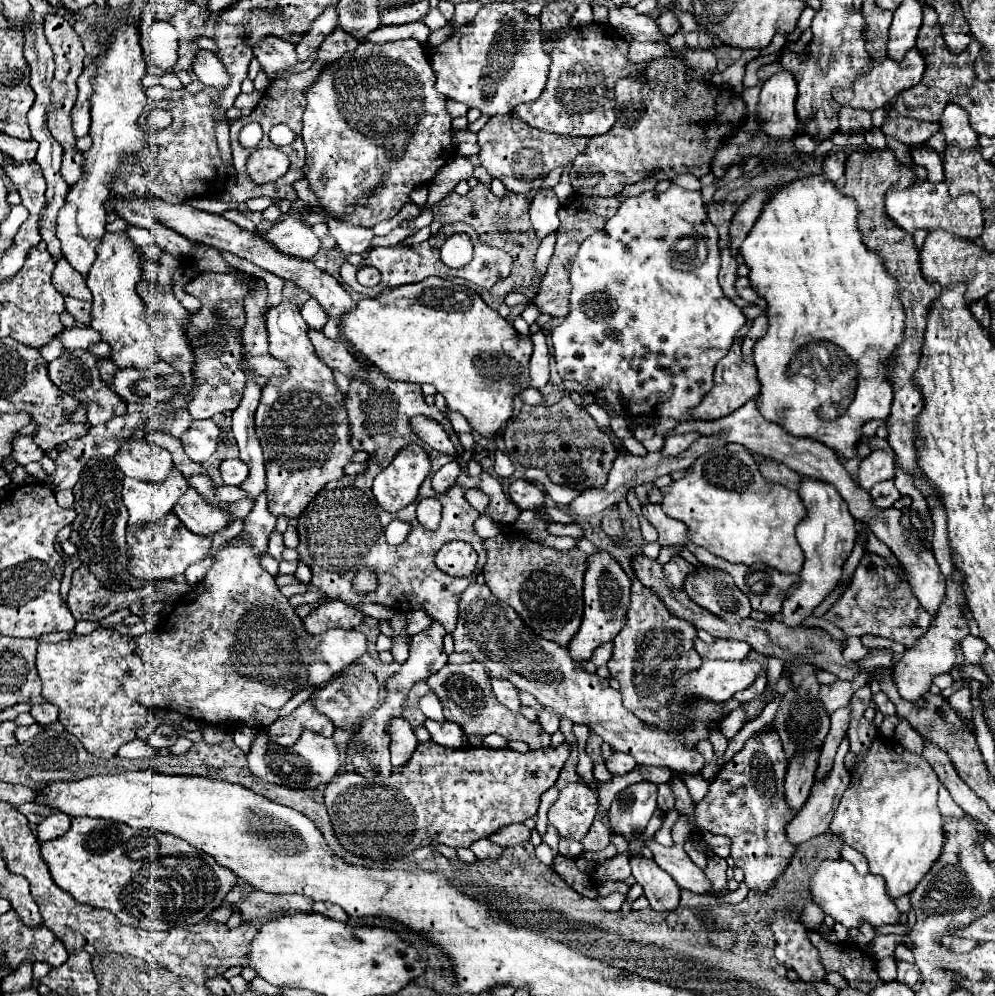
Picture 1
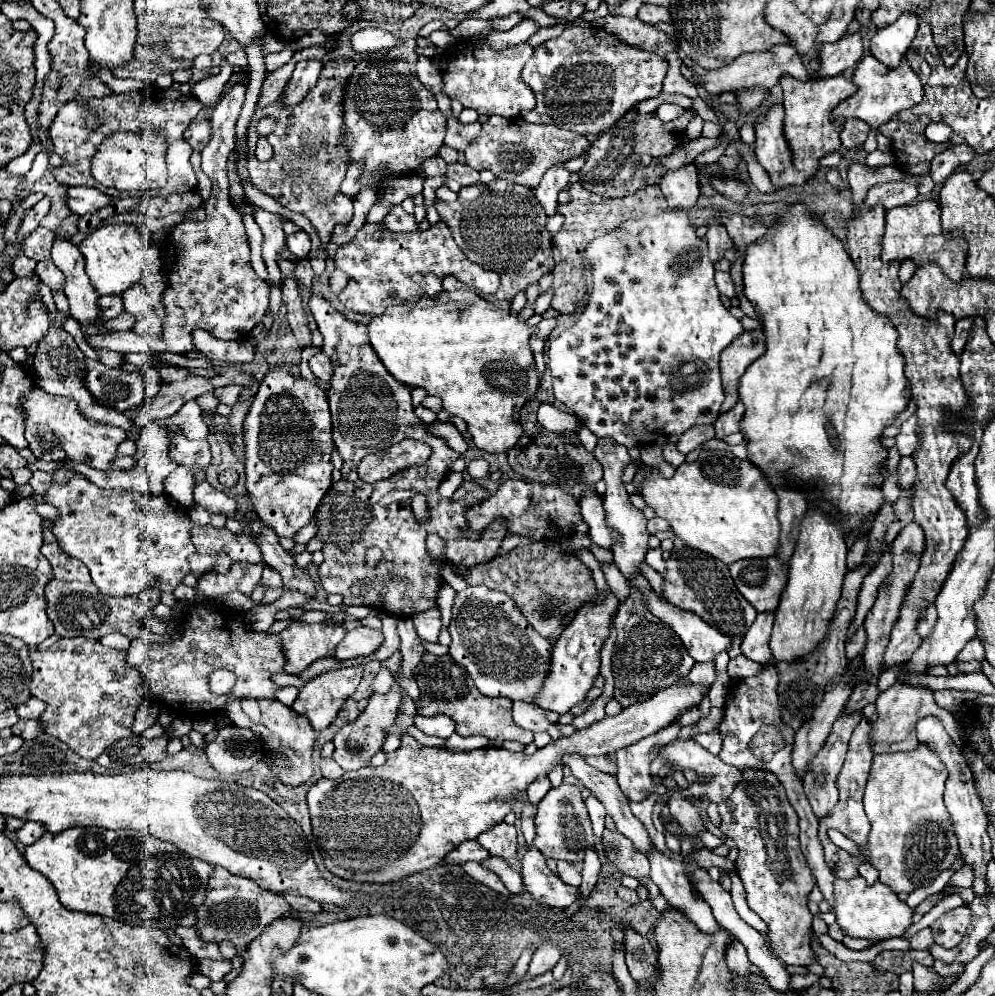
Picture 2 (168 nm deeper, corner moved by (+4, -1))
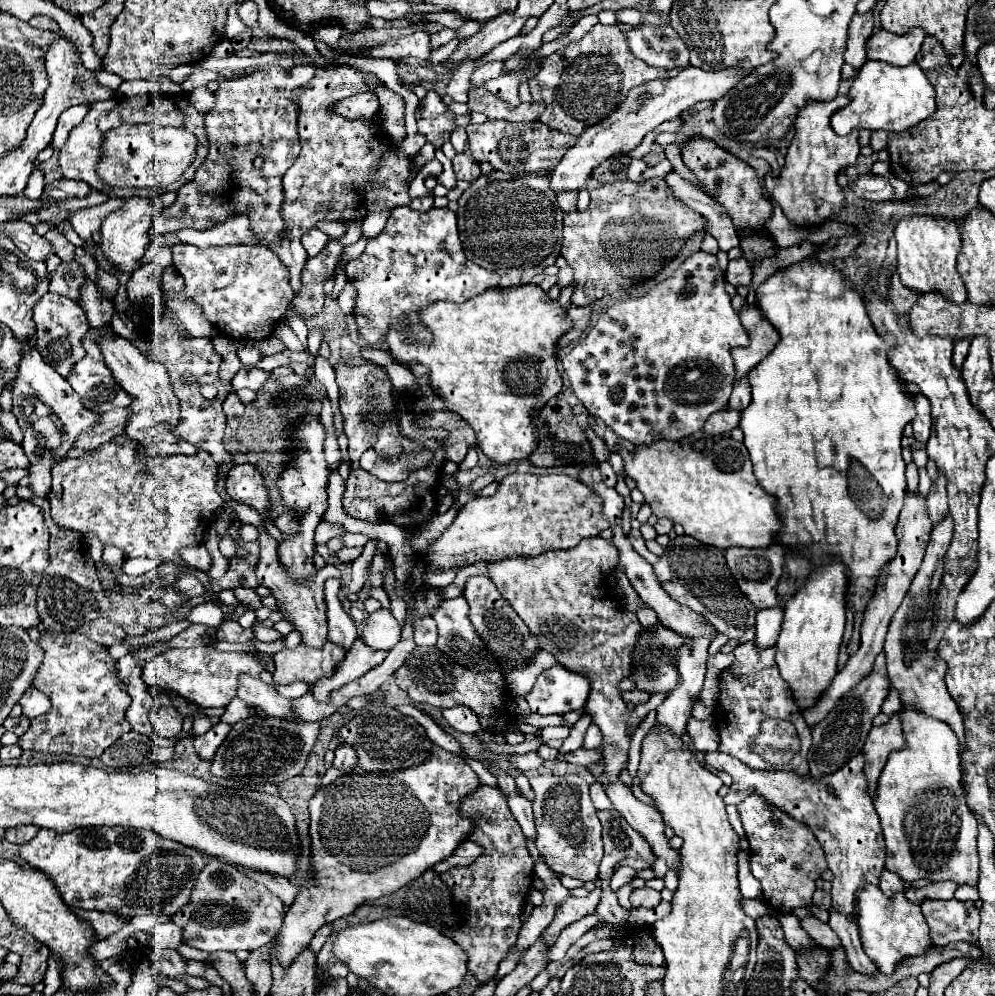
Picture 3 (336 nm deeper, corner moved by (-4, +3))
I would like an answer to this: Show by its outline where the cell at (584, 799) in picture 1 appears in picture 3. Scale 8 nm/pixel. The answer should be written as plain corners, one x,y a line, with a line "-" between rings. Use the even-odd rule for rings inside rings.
539,775
531,779
531,789
535,793
535,799
531,803
537,829
535,845
543,861
555,875
593,881
603,859
603,841
601,823
589,797
587,781
579,775

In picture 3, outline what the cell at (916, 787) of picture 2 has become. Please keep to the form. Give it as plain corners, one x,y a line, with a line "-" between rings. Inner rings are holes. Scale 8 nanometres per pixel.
903,705
901,713
905,747
891,751
887,765
879,777
875,809
881,819
883,837
887,843
885,869
897,873
903,881
917,879
929,881
955,881
959,885
977,885
979,881
979,855
977,855
977,819
969,811
961,787
961,759
959,739
953,729
933,717
915,711
913,705

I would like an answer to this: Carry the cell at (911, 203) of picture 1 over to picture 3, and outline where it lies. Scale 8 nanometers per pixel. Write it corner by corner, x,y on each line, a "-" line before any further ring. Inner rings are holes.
923,215
905,217
895,225
895,239
897,239
897,271
905,287
919,293
937,291
957,305
967,301
965,283
959,277
955,265
957,255
961,251
961,237
953,221

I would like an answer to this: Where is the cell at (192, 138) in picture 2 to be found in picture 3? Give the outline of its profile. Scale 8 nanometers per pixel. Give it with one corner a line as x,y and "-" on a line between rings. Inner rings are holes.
293,65
291,69
271,67
241,79
219,79
215,109
205,117
209,157
197,169
195,179
177,191
177,201
153,221
153,229
159,235
181,229
203,231
225,223
229,217
245,215
251,221
249,227
255,237
279,243
285,231
285,221
281,217
281,179
301,151
297,107
291,101
291,93
313,79
313,75
315,67
-
257,155
265,159
261,169
255,169
251,163

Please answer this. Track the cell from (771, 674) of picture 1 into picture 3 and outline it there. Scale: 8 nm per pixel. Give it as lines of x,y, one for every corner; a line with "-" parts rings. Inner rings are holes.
779,607
757,611
757,623
755,623
757,637
755,639
759,647
773,647
777,643
781,621
783,621
783,611

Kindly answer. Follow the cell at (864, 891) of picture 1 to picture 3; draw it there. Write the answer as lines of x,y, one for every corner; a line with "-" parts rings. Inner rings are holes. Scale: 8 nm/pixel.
865,885
857,891
857,915
863,949
875,961
877,969
887,977
905,957
925,955
933,945
929,937
929,925
921,913
921,907
907,901
903,893
895,893
895,897
885,897
879,887

